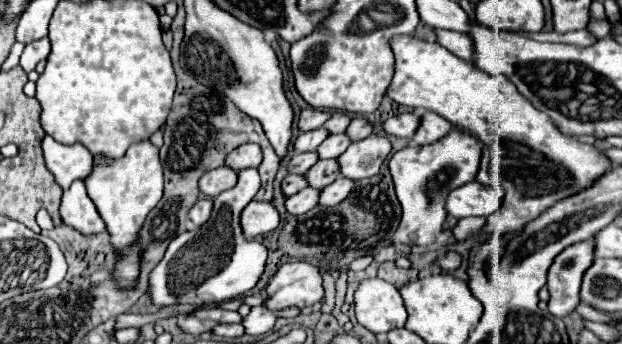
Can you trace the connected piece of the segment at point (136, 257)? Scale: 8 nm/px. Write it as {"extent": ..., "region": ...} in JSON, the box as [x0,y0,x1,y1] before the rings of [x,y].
{"extent":[86,142,164,290],"region":[[[152,142],[132,144],[126,156],[122,156],[122,160],[114,160],[114,164],[108,164],[106,168],[98,168],[94,164],[94,172],[90,174],[90,182],[86,182],[86,188],[102,220],[106,222],[106,228],[110,232],[110,244],[116,252],[112,278],[120,290],[134,290],[138,284],[142,260],[142,246],[136,244],[138,234],[148,212],[160,202],[164,188],[158,148]]]}

